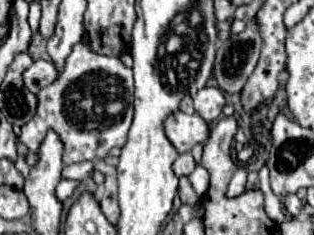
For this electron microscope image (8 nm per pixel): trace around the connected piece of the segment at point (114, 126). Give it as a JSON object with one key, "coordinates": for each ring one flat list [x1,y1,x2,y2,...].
{"coordinates":[[84,43,74,45,58,79,38,93,36,115,22,125,18,141,28,149,26,163,30,167,36,165,36,157,40,157,40,141,44,141,48,129,52,129,64,143,64,165,86,159,104,159,112,147,122,147,126,143,132,123,132,101,132,69,118,57,92,53]]}

